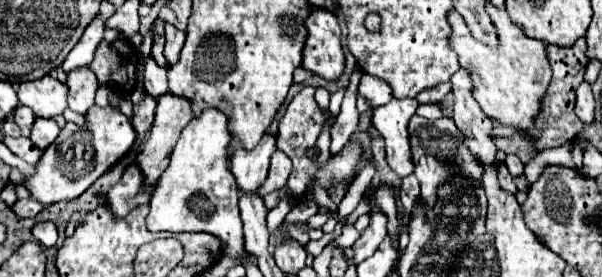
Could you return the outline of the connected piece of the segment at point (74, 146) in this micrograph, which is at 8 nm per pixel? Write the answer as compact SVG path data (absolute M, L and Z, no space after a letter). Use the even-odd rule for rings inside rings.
M93 105L87 111L85 125L67 123L59 137L41 153L35 173L25 177L23 187L31 193L31 199L37 199L41 205L51 205L57 201L71 201L89 189L99 175L103 175L111 165L115 165L123 155L131 151L135 143L135 131L129 119L121 113L119 107ZM69 155L69 161L65 161Z

